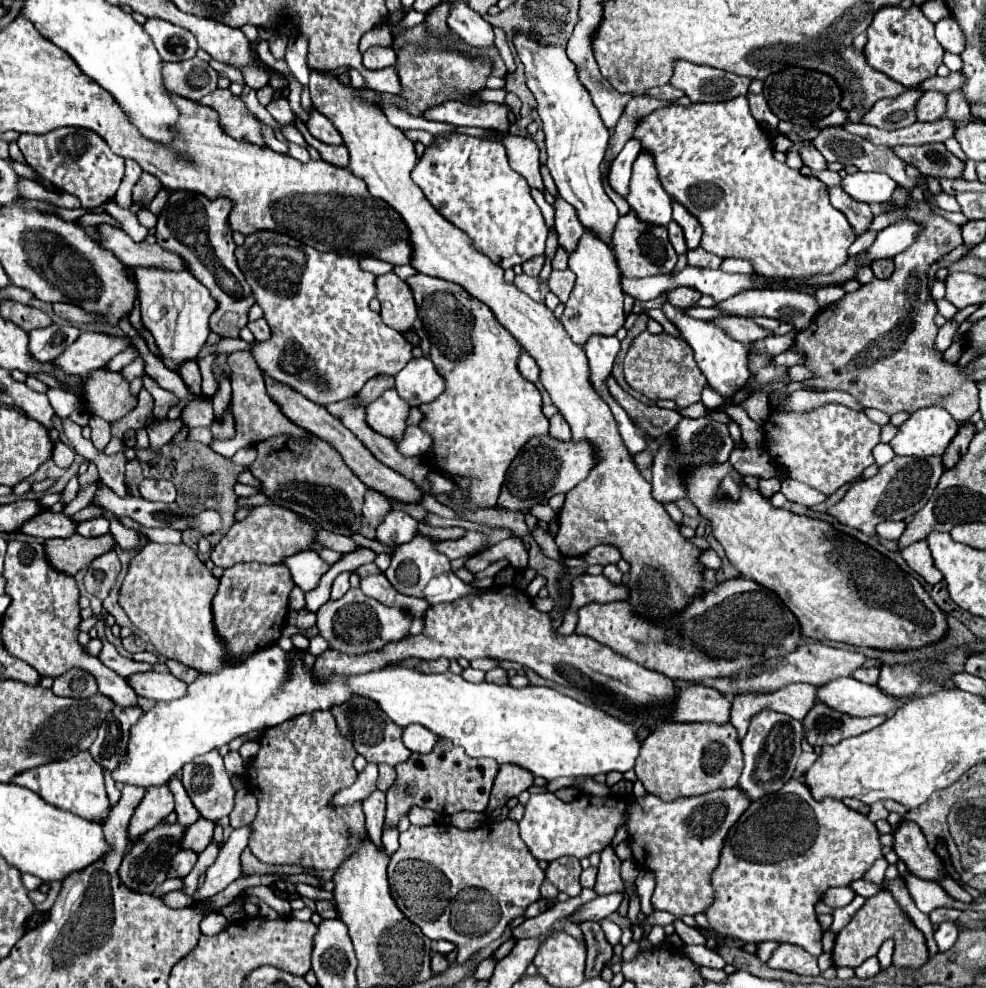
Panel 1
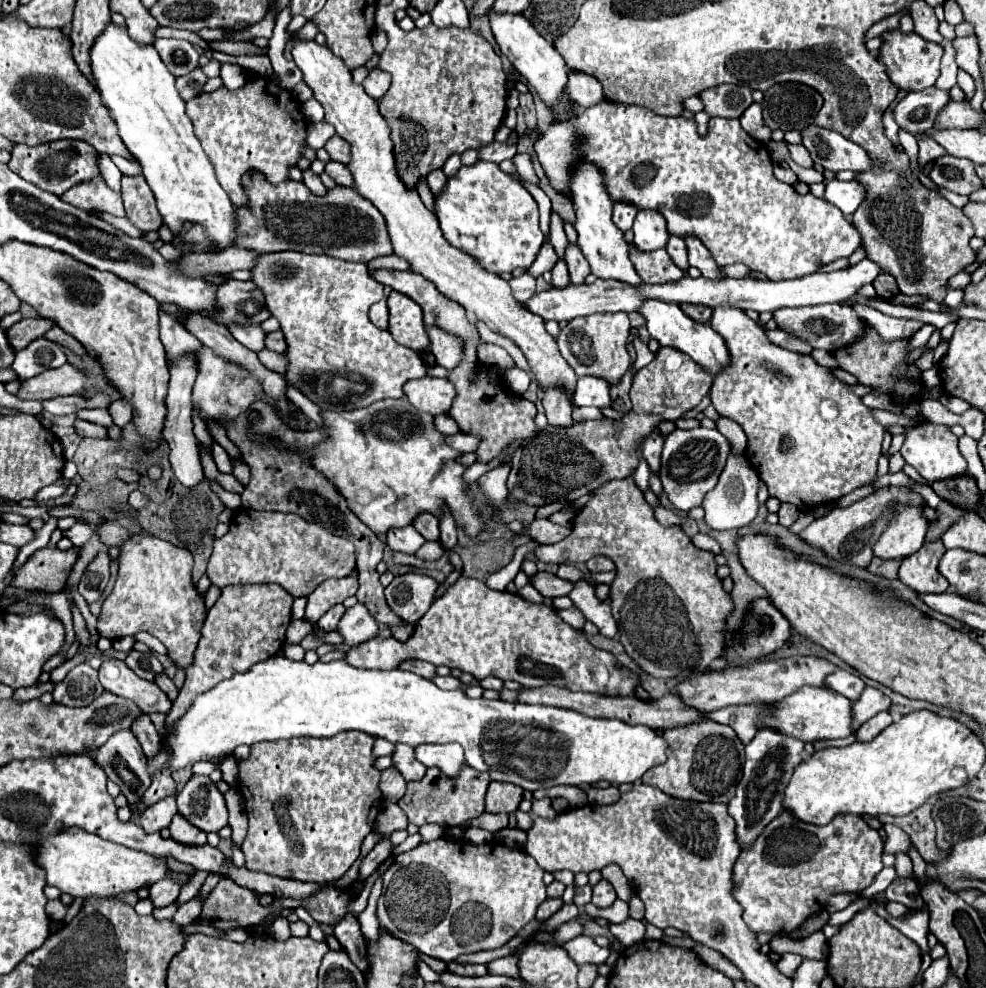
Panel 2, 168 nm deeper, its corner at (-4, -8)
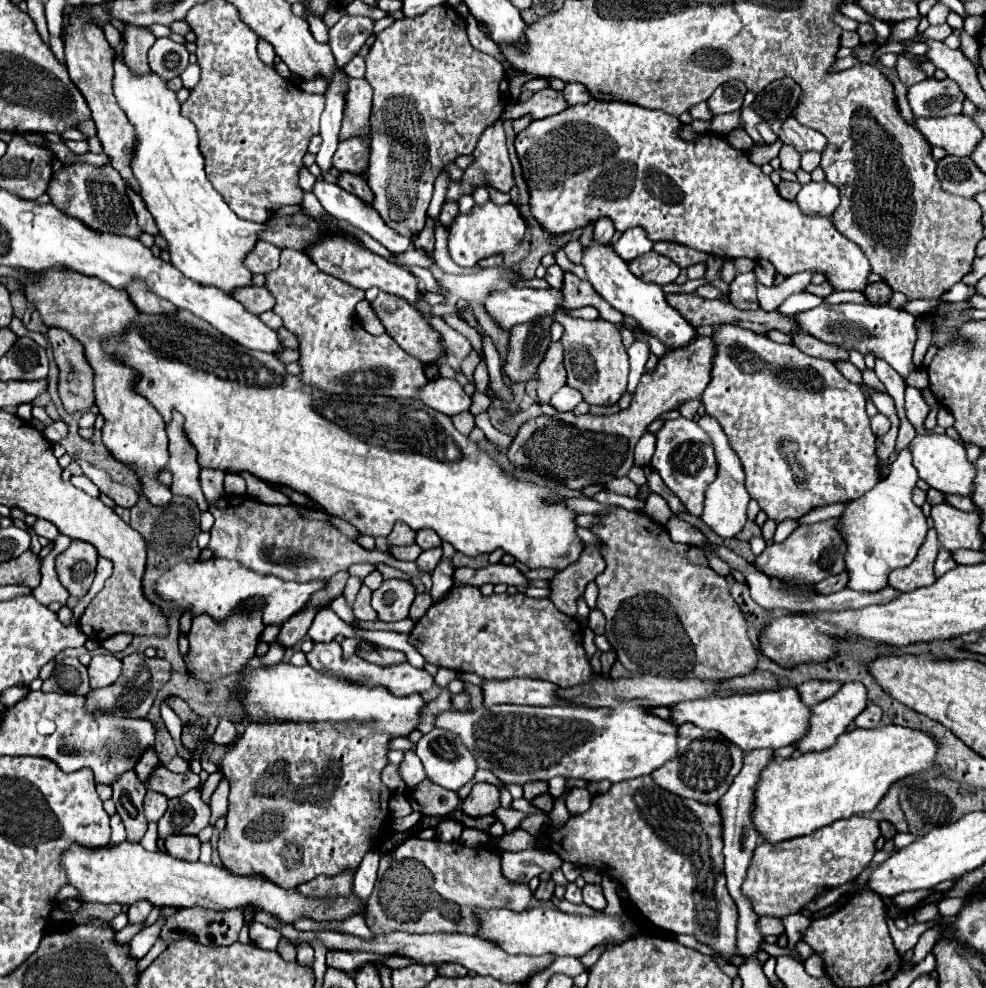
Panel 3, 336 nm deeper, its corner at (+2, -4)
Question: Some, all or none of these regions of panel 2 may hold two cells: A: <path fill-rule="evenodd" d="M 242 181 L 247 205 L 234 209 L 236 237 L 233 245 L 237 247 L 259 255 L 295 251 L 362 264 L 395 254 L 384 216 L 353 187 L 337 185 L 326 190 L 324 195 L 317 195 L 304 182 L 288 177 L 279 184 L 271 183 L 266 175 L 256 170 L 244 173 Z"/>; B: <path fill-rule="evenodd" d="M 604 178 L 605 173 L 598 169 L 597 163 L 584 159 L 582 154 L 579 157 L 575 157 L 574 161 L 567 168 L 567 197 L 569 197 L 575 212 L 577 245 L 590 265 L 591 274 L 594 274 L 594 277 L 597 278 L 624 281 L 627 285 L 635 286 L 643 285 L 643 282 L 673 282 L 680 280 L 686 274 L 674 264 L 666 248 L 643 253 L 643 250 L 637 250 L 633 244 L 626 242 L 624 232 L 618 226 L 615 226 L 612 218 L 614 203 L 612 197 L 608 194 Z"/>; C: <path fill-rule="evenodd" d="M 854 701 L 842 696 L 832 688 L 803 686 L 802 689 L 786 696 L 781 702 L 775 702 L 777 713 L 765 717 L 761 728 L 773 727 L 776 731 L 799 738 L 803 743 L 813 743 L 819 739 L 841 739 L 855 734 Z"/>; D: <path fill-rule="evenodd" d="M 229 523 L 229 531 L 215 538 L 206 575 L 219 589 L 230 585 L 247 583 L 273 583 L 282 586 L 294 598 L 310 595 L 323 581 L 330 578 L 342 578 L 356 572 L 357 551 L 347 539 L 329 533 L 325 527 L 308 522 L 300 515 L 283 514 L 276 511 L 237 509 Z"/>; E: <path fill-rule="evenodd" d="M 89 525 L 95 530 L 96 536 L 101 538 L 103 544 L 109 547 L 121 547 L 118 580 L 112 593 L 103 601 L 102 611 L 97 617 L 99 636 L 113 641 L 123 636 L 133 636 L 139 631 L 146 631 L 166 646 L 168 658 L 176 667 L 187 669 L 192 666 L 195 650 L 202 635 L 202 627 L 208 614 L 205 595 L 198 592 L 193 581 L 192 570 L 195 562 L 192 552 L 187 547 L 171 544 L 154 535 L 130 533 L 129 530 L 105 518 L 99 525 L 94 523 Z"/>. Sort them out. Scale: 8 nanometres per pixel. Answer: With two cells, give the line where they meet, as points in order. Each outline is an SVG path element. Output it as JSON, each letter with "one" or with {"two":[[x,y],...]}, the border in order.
{"A":"one","B":{"two":[[631,245],[628,256],[642,282]]},"C":"one","D":"one","E":"one"}

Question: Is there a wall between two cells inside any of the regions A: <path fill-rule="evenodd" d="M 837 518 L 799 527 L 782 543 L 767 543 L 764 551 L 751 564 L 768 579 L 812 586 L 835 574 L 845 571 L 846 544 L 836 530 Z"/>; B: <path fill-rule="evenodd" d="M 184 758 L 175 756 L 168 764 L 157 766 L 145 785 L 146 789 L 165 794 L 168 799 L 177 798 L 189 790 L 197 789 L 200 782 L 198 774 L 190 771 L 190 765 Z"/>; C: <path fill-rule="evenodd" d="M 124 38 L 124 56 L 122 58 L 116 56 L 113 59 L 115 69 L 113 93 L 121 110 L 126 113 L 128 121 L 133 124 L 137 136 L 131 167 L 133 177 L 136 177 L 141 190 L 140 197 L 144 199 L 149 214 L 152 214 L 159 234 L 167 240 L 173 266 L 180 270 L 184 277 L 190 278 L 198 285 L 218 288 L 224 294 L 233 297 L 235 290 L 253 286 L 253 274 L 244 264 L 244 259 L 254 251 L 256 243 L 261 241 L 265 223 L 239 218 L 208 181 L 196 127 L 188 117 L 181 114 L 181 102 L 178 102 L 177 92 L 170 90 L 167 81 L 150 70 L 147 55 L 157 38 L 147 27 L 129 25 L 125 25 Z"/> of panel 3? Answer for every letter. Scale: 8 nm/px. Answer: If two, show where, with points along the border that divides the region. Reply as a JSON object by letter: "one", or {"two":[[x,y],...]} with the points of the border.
{"A":"one","B":{"two":[[162,765],[178,773],[189,771]]},"C":{"two":[[123,58],[125,65],[135,74],[151,71]]}}

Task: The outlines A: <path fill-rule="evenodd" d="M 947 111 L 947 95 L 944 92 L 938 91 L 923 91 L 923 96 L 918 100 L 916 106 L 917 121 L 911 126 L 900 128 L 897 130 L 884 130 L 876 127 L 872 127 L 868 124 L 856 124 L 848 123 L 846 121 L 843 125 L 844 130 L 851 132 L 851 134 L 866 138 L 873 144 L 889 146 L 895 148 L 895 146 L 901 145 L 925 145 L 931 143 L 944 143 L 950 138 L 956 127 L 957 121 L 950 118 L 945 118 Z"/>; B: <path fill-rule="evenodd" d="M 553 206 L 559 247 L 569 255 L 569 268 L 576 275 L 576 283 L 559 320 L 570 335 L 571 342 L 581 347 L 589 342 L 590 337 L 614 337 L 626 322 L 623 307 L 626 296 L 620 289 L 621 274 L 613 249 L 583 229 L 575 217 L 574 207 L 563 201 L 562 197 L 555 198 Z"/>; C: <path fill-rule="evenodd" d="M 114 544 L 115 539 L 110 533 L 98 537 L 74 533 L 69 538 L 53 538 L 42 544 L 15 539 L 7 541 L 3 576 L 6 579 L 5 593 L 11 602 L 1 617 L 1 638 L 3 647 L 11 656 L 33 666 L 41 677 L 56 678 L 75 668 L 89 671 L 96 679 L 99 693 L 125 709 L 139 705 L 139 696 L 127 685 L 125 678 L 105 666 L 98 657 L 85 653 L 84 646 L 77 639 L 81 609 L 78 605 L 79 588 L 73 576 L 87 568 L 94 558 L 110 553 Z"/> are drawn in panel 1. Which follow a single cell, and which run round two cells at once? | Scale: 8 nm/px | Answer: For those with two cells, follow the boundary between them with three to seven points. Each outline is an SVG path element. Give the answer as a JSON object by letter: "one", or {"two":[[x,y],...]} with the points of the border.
{"A":{"two":[[944,117],[929,121],[917,121]]},"B":{"two":[[586,232],[577,241],[574,250],[568,254]]},"C":{"two":[[42,544],[45,559],[57,571],[72,577]]}}

